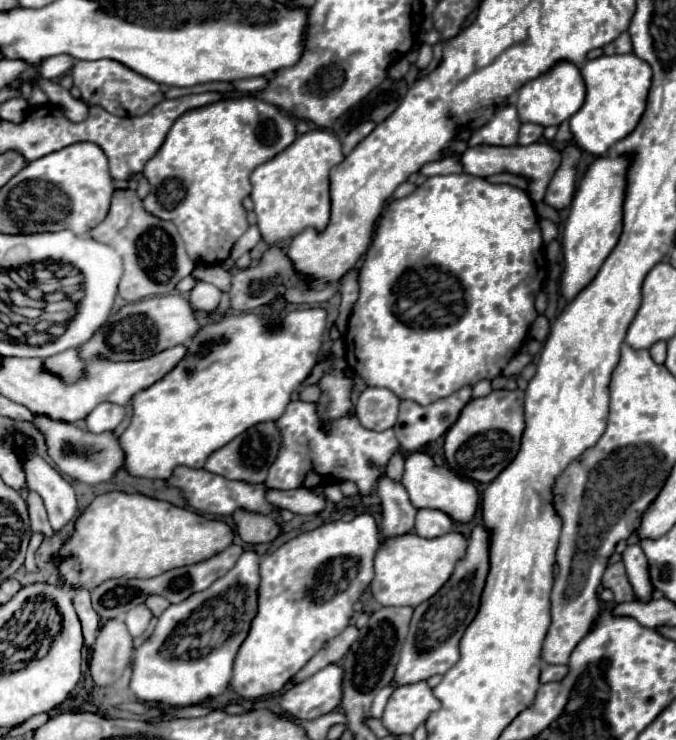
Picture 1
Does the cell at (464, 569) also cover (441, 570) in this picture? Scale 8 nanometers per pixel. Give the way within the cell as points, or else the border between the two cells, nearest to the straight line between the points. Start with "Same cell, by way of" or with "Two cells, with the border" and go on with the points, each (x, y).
Two cells, with the border (414, 609), (419, 604), (429, 600), (449, 580), (453, 573), (454, 565), (465, 555), (468, 539)

